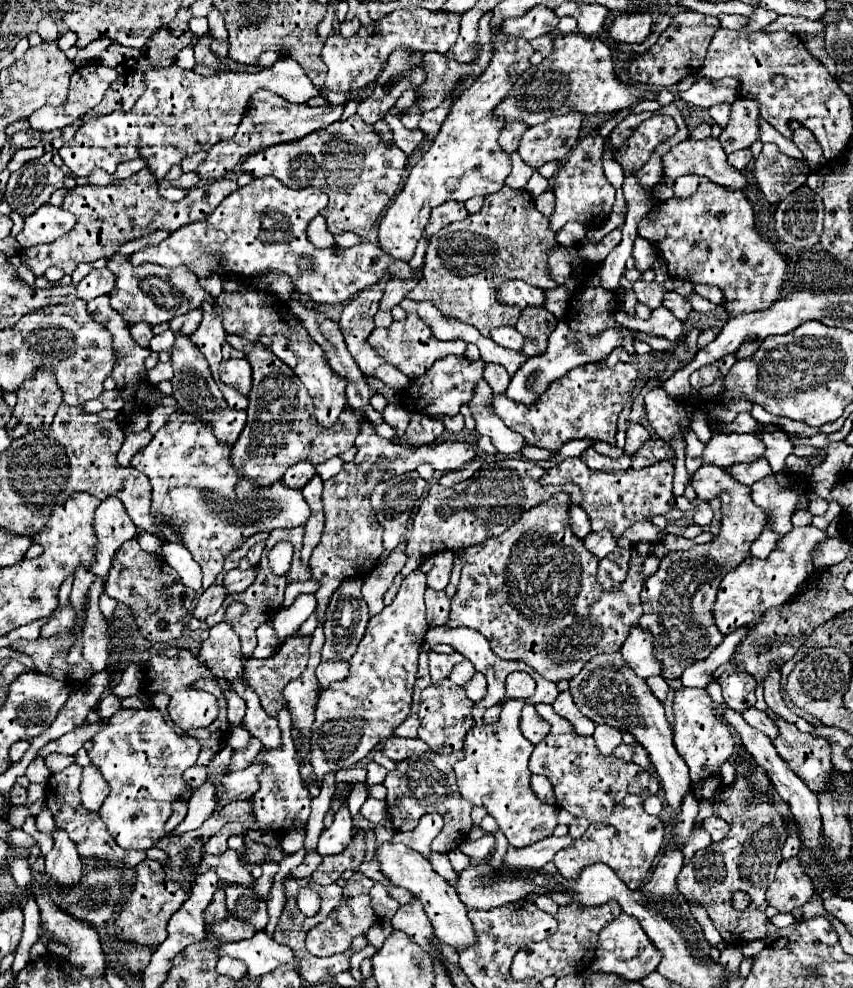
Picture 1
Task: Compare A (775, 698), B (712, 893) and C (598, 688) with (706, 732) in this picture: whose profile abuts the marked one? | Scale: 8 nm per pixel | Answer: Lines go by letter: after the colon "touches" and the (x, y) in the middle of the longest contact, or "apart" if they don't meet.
A: apart
B: touches (715, 791)
C: touches (681, 758)

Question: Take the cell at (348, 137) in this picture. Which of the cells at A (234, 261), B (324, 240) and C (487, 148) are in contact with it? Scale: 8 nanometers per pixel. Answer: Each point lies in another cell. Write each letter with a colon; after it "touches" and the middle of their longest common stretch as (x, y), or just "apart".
A: touches (298, 188)
B: touches (326, 224)
C: touches (392, 199)

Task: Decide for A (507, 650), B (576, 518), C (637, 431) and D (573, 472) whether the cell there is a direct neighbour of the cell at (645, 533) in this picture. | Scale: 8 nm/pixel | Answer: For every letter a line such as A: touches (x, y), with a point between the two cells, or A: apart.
A: touches (640, 541)
B: apart
C: apart
D: touches (630, 526)

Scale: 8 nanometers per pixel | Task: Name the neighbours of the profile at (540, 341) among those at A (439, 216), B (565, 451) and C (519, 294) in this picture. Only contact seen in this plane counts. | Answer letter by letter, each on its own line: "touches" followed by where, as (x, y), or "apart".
A: apart
B: apart
C: touches (533, 306)

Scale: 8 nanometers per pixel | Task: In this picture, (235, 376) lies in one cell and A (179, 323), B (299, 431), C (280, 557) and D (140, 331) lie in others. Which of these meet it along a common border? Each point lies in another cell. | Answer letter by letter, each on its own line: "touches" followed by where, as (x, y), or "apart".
A: apart
B: touches (251, 373)
C: apart
D: apart

